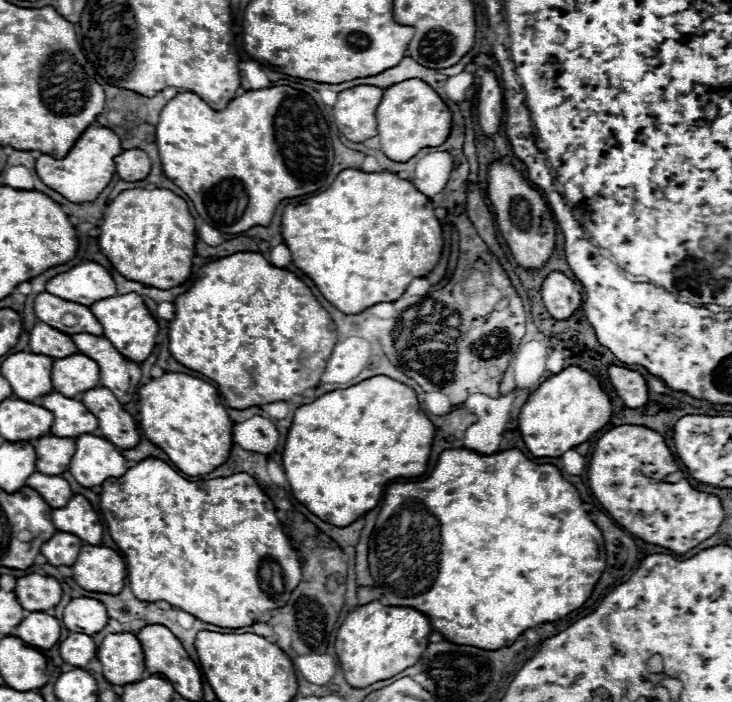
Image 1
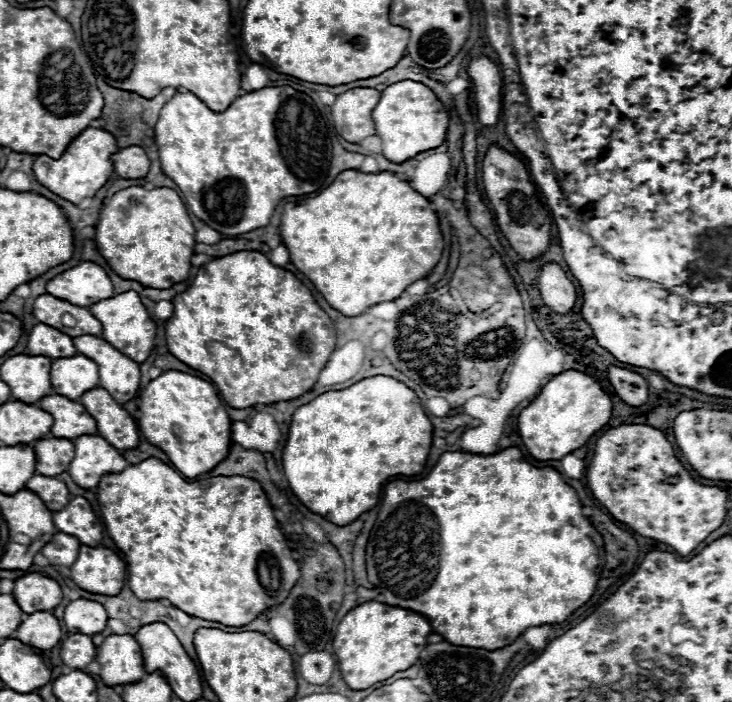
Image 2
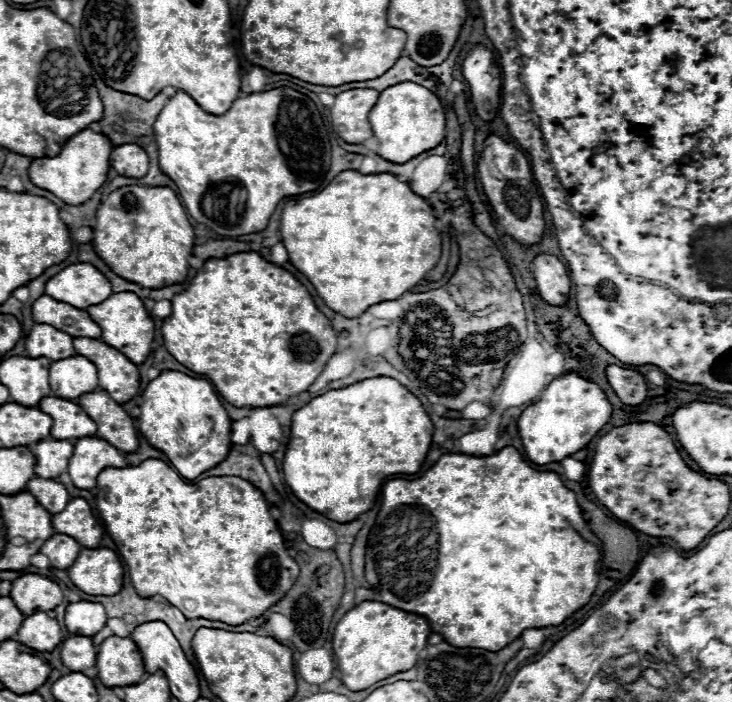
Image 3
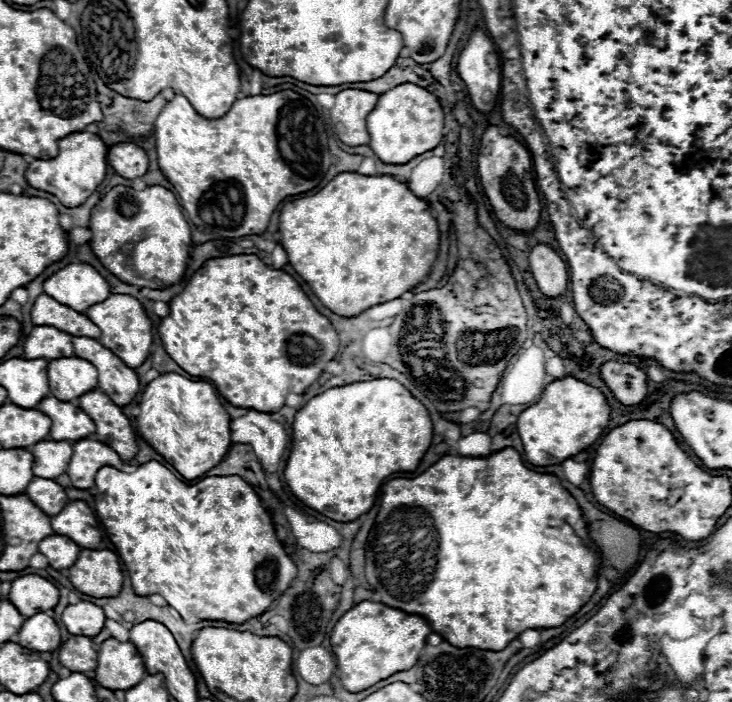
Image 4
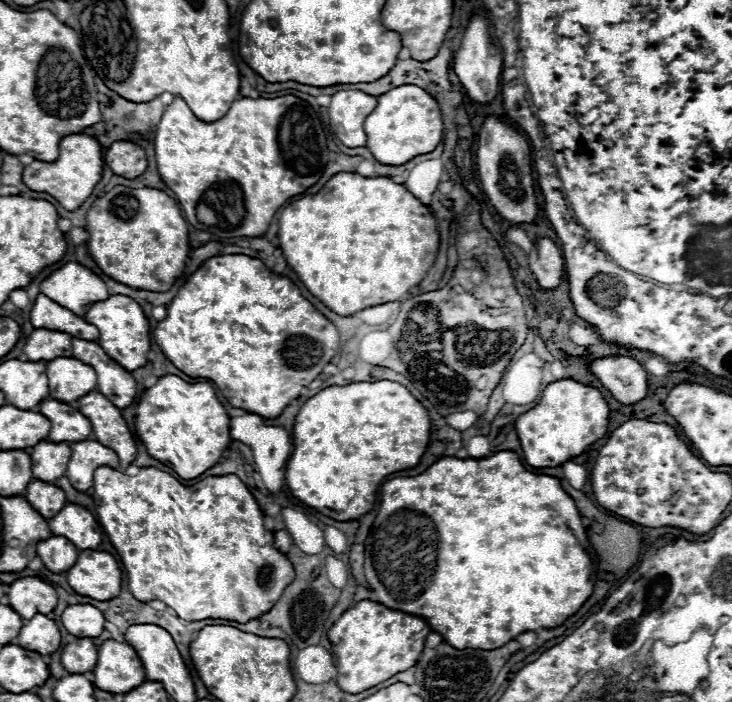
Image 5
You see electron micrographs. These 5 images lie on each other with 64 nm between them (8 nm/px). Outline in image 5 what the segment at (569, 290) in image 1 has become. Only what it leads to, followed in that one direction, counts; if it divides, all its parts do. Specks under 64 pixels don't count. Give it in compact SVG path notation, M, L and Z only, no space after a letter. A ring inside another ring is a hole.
M538 238L528 254L530 270L538 284L546 290L556 290L564 280L564 258L550 238Z

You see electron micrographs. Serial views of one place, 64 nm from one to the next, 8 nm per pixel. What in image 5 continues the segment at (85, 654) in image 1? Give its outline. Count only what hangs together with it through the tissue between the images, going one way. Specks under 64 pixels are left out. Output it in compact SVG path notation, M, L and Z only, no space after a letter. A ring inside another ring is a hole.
M78 638L72 644L66 644L60 654L60 662L68 672L90 672L96 666L98 650L90 638Z

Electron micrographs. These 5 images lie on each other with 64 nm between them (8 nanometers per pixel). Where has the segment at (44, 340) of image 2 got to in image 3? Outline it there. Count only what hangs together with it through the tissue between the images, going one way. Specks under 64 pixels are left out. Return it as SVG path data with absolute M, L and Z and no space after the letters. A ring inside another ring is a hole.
M34 324L32 332L26 338L26 352L30 358L44 356L50 360L60 360L76 354L72 336L48 324Z

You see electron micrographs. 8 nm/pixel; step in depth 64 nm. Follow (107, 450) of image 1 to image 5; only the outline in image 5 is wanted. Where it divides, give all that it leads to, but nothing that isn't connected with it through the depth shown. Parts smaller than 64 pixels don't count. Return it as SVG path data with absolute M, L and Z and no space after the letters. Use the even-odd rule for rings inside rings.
M96 440L74 442L74 444L70 444L70 448L72 448L72 456L70 456L70 462L66 468L66 476L70 478L72 486L80 492L92 488L94 470L98 466L110 466L110 468L116 468L129 476L138 474L140 470L133 464L127 468L121 468L116 452Z

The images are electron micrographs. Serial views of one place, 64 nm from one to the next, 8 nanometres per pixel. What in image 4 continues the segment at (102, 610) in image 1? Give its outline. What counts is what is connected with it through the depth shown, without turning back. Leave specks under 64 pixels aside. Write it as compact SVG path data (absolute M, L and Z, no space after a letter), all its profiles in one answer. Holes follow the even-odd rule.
M92 602L70 604L62 614L62 624L70 634L76 636L96 636L104 628L104 622L104 610Z

